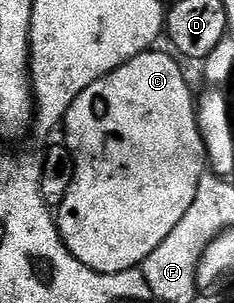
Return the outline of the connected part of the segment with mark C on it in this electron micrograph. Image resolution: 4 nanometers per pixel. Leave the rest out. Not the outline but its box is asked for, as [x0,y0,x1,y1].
[57,48,207,274]

